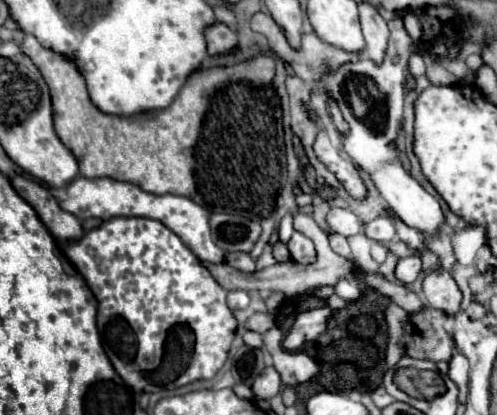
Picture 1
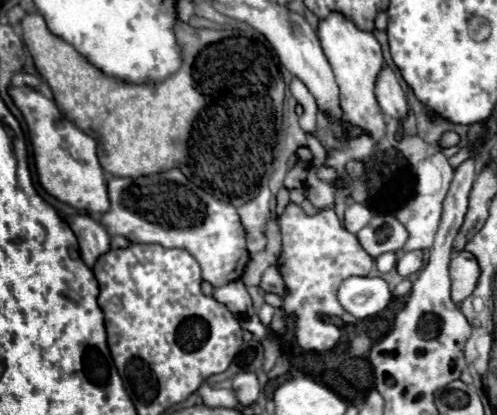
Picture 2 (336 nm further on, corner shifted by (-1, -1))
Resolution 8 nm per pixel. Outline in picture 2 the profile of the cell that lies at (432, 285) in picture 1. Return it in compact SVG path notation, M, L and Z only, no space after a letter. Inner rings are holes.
M465 250L451 253L450 281L452 281L454 303L462 303L474 291L478 277L480 277L480 267L472 253Z

